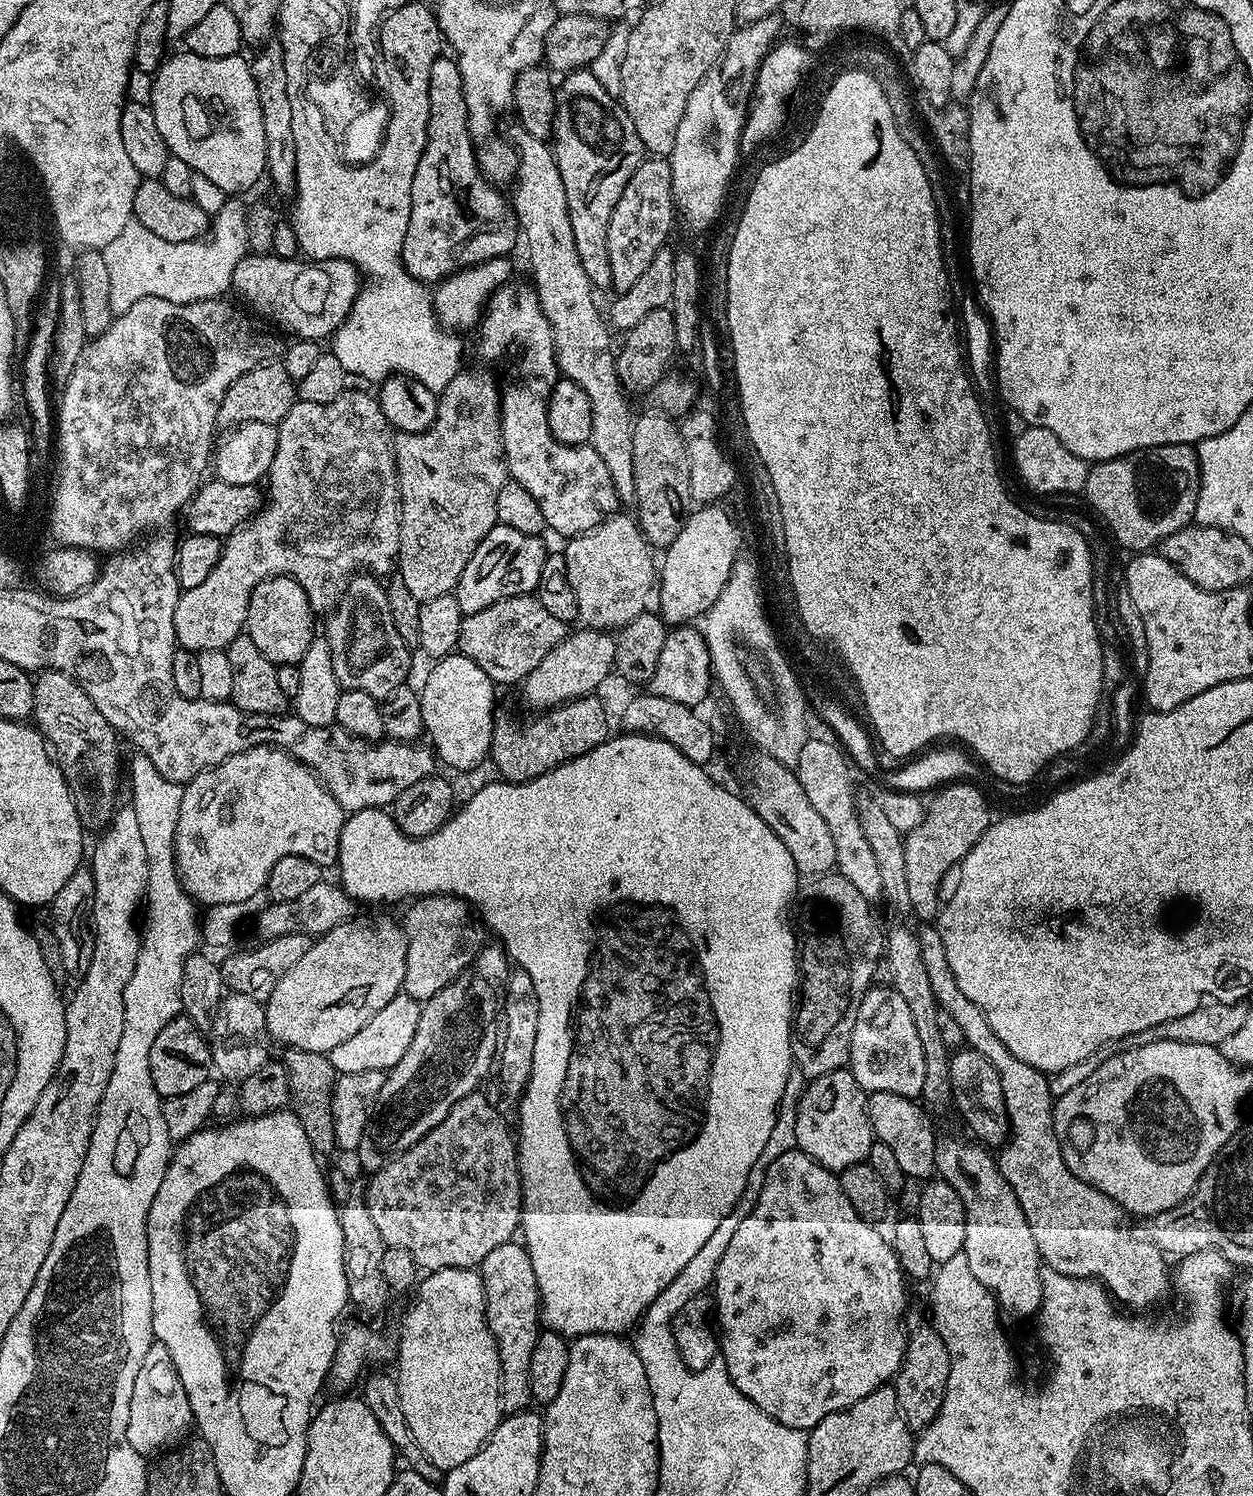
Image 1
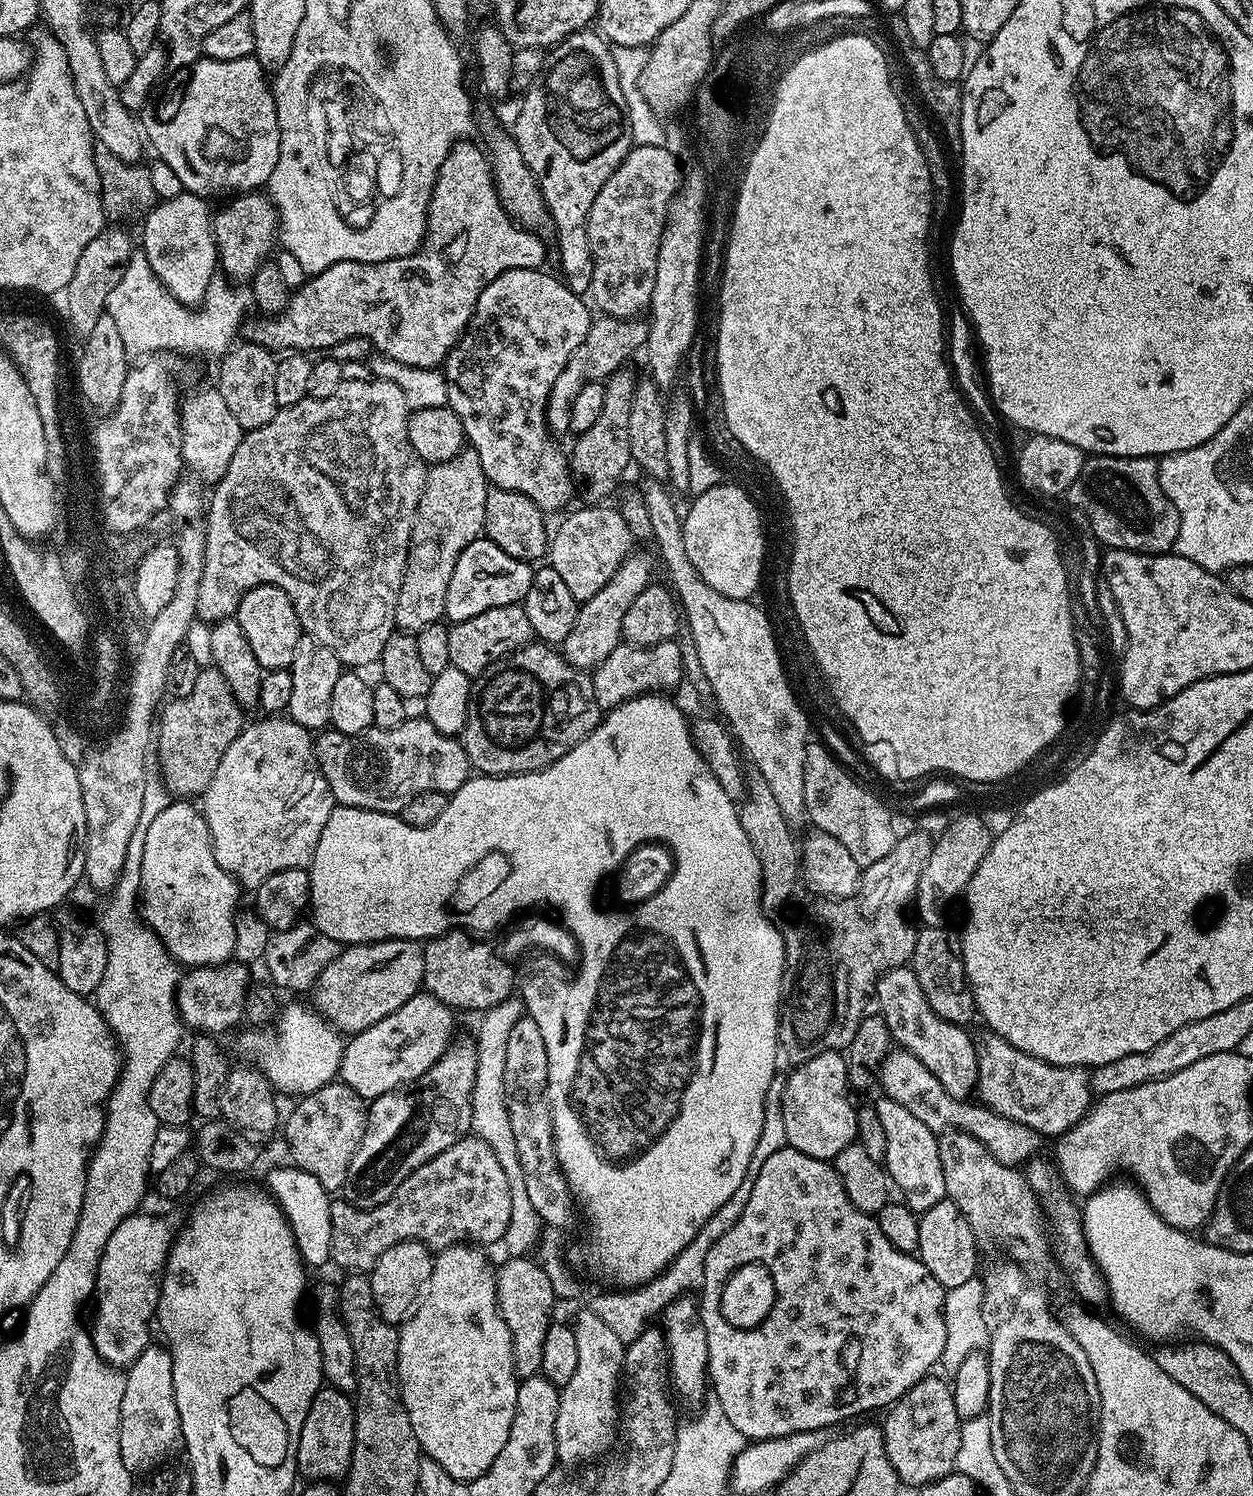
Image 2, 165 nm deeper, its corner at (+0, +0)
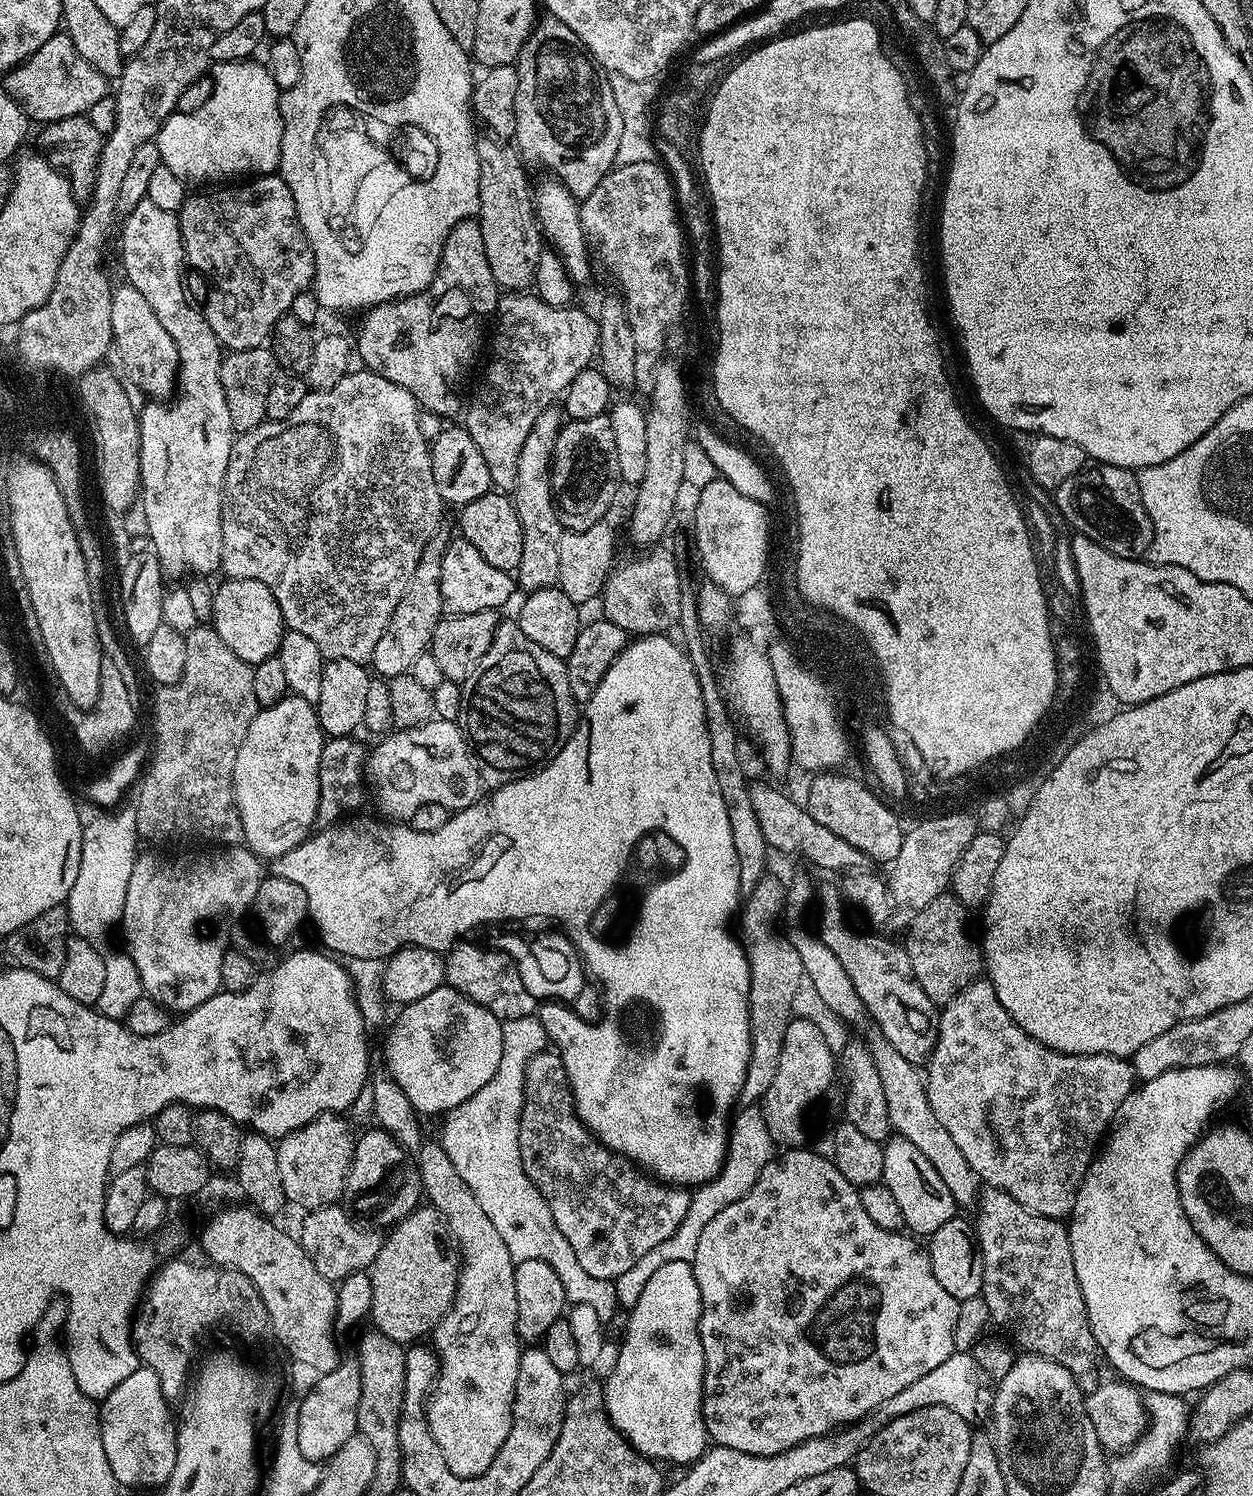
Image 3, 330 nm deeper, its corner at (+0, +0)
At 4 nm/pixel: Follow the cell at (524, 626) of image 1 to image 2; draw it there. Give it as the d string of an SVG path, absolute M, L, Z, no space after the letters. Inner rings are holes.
M523 603L482 610L482 614L474 614L474 618L455 621L449 627L448 633L450 634L449 665L462 670L462 674L470 678L481 676L495 660L503 660L508 653L517 652L534 640L530 618L526 618Z

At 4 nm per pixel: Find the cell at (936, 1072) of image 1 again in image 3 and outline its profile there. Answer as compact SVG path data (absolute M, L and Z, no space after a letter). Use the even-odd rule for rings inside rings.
M985 1187L979 1193L975 1212L976 1243L980 1245L984 1267L980 1291L991 1323L1001 1324L1024 1347L1021 1349L1025 1353L1045 1356L1066 1366L1077 1378L1084 1378L1095 1366L1096 1356L1098 1360L1098 1349L1086 1314L1086 1298L1082 1298L1082 1286L1078 1286L1078 1274L1074 1274L1074 1254L1067 1227L1060 1220L1034 1214L997 1188Z

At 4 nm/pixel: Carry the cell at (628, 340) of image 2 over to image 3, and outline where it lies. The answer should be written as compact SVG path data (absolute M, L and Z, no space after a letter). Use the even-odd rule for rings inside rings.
M559 407L544 408L542 414L534 418L534 426L530 426L522 450L518 450L516 487L511 489L510 495L516 505L518 522L522 522L522 562L518 562L514 579L525 593L553 587L558 581L558 542L562 525L552 495L552 455L554 442L558 442L558 434L565 423Z

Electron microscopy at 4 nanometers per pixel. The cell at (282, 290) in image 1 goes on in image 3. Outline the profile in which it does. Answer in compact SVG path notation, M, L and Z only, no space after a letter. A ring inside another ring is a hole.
M475 219L463 220L458 222L458 226L454 226L454 230L450 230L450 234L446 238L446 242L442 246L442 258L438 262L438 270L434 274L434 278L430 282L428 288L423 288L421 292L413 292L410 296L401 296L398 300L390 300L386 304L377 304L363 313L364 321L360 324L360 333L355 333L354 348L364 359L363 367L370 372L376 372L382 378L386 378L390 382L394 382L398 386L402 386L410 394L414 394L417 404L425 413L433 412L436 416L452 416L461 411L462 396L460 400L460 383L464 380L464 375L468 372L468 367L476 360L476 355L480 352L480 343L484 340L484 319L491 317L496 311L498 303L498 285L494 274L490 274L490 262L486 262L486 246L482 246L482 230L479 223Z

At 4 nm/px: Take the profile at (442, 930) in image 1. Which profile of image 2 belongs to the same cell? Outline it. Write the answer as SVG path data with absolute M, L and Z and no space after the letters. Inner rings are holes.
M449 930L423 945L424 983L423 991L441 1000L447 1008L469 1008L482 1014L488 1008L498 1006L506 997L513 995L512 972L488 944L479 944L467 931Z

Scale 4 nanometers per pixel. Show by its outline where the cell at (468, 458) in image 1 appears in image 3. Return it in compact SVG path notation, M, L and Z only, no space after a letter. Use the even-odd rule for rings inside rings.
M440 534L433 536L432 541L422 550L422 558L418 558L418 566L414 566L410 586L406 594L402 594L402 602L394 606L394 614L390 622L386 622L386 630L382 630L382 638L378 638L378 646L374 646L370 668L377 677L391 678L411 673L418 654L429 651L434 626L438 626L444 612L440 579L446 540L442 536Z

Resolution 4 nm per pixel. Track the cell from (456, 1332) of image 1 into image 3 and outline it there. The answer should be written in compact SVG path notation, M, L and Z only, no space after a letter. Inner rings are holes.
M373 1071L370 1087L374 1098L374 1120L400 1143L401 1149L416 1152L414 1163L420 1169L420 1187L431 1207L440 1211L460 1249L462 1263L452 1309L430 1333L430 1347L440 1362L440 1374L428 1397L426 1415L434 1442L446 1458L446 1466L462 1478L482 1474L494 1462L502 1442L512 1429L512 1407L522 1341L516 1335L518 1294L514 1294L516 1264L506 1242L486 1218L478 1198L462 1182L443 1143L424 1140L421 1117L406 1098L406 1090L387 1071Z

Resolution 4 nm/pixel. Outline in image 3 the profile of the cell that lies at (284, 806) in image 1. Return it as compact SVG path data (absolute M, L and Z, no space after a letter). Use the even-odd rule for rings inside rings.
M291 694L269 708L260 708L234 762L234 794L244 831L243 843L261 858L275 858L294 850L317 827L318 770L326 737L310 702Z

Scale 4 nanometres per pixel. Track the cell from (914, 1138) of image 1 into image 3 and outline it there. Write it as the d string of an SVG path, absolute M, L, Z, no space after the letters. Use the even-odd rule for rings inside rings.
M893 1135L884 1144L884 1179L882 1182L898 1201L907 1231L917 1237L931 1238L934 1230L942 1226L942 1222L950 1222L957 1215L958 1209L954 1198L950 1198L950 1190L946 1190L946 1182L942 1182L938 1170L930 1166L926 1154L922 1154L922 1150L918 1150L918 1146L914 1146L914 1142L906 1138Z

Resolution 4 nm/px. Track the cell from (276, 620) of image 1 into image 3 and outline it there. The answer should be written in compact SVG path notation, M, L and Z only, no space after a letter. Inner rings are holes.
M224 578L221 581L220 585L215 585L212 593L210 621L218 638L222 638L222 642L226 642L226 646L230 646L230 650L234 650L238 658L242 658L242 662L253 666L277 655L286 625L278 606L278 598L270 594L270 586L254 578Z

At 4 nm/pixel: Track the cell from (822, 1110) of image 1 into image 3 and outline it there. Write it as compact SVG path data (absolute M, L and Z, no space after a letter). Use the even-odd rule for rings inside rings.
M793 1018L786 1026L786 1036L782 1038L782 1052L778 1054L778 1074L766 1090L762 1107L766 1126L772 1135L773 1145L800 1146L804 1141L804 1115L808 1107L818 1101L833 1087L832 1075L838 1072L838 1060L832 1056L832 1048L824 1037L824 1032L812 1020Z

